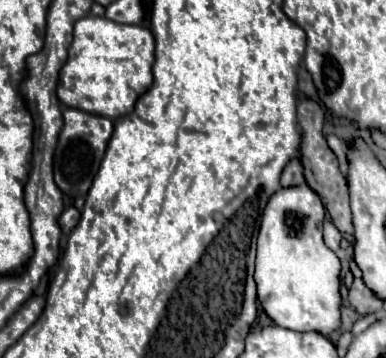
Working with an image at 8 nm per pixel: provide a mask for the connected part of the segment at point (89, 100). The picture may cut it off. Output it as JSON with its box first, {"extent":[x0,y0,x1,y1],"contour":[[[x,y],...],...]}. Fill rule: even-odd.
{"extent":[58,16,154,118],"contour":[[[84,16],[74,24],[74,42],[70,46],[70,60],[60,70],[58,98],[64,106],[78,108],[90,114],[106,118],[122,118],[134,110],[136,100],[146,94],[152,82],[152,64],[154,64],[154,34],[140,24],[118,24],[104,16]]]}

